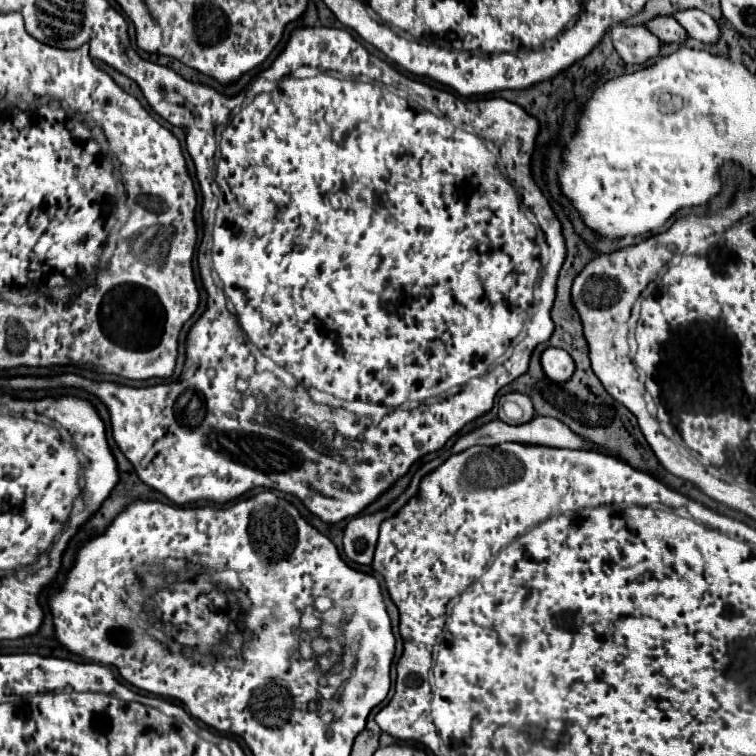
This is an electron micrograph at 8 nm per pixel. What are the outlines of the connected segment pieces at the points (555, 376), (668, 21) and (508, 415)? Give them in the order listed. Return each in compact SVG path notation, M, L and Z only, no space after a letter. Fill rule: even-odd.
M547 348L541 356L541 366L553 382L567 382L575 372L573 358L561 348Z
M657 16L647 22L647 28L667 44L681 44L687 40L687 32L683 32L683 26L679 26L679 22L675 22L675 18L671 16Z
M511 392L511 394L505 394L502 401L498 417L508 424L525 424L535 416L535 408L531 406L529 396L525 394Z

